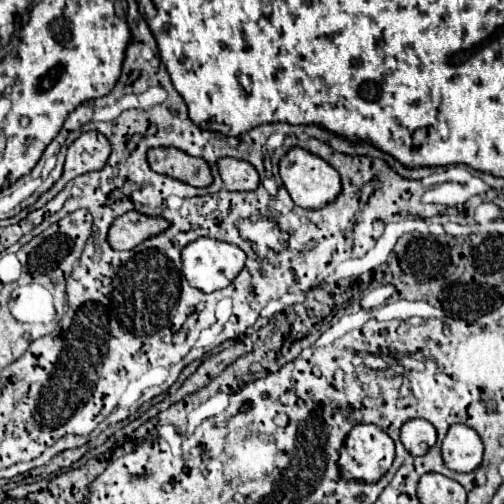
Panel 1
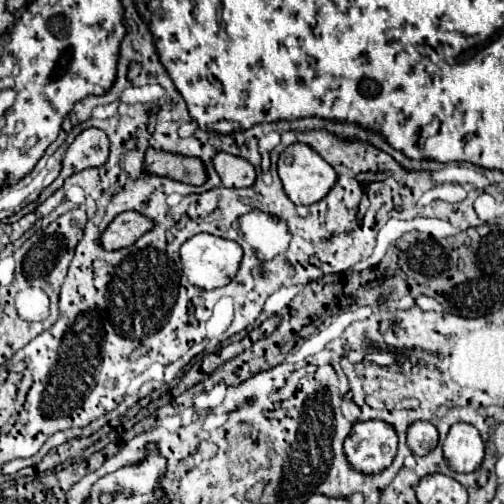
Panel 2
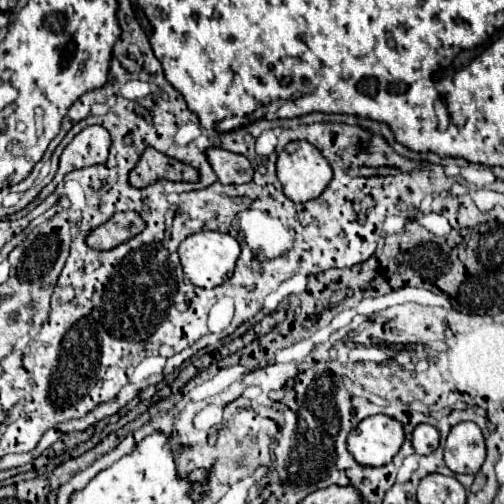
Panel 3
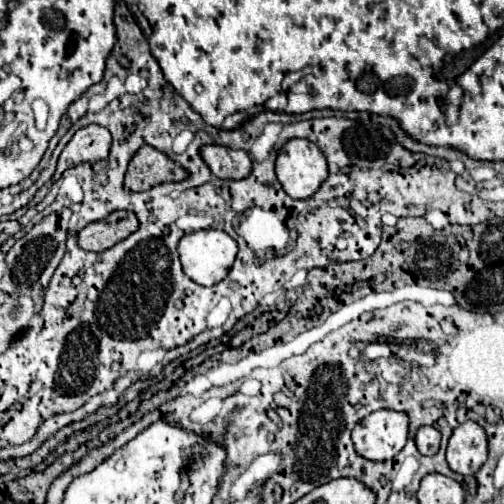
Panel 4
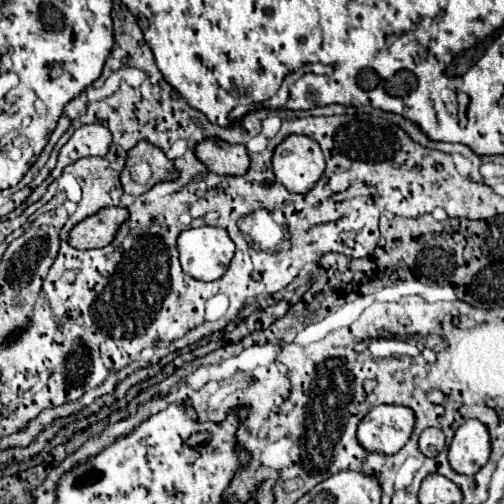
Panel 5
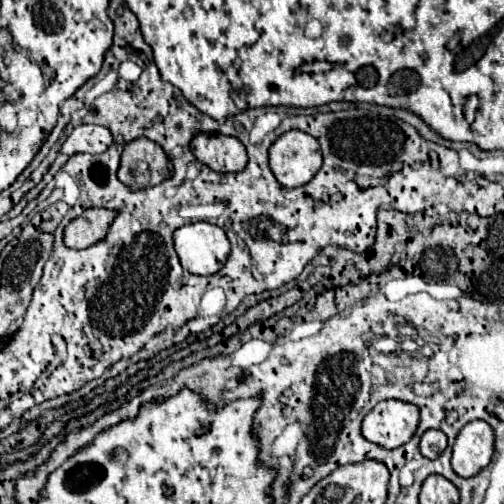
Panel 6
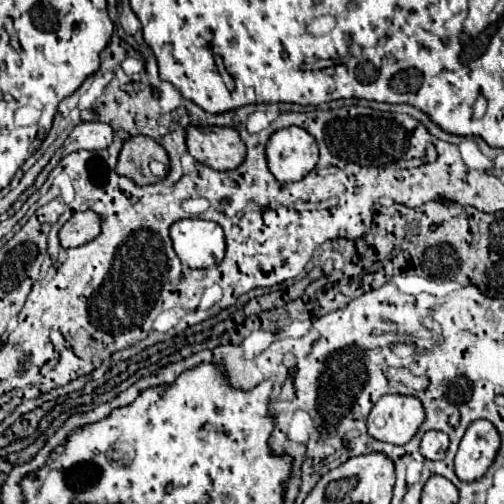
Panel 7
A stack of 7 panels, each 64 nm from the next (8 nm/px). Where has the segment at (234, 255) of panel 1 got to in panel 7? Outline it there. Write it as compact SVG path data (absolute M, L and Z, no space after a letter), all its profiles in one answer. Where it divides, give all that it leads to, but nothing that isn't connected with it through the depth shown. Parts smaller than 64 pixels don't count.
M188 218L174 222L170 228L174 250L188 268L210 268L222 262L226 254L224 232L216 222L202 218Z

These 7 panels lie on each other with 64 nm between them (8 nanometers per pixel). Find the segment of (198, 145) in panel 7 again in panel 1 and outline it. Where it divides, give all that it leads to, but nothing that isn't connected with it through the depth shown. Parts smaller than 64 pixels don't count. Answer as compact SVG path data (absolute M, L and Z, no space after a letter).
M220 158L218 160L218 170L224 180L226 190L236 190L236 192L248 192L256 190L260 184L260 176L252 164L236 158Z

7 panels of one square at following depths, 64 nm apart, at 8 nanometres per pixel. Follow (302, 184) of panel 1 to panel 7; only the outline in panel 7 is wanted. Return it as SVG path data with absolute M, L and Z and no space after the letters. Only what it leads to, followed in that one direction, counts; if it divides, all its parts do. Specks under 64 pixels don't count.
M290 126L272 134L266 158L270 172L280 182L298 182L318 164L318 144L306 130Z

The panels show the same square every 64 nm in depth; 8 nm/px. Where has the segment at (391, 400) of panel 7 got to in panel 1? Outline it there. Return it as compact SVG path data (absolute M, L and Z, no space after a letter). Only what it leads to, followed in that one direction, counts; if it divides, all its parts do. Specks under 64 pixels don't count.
M358 424L348 432L338 456L336 464L342 480L372 484L390 470L394 442L374 424Z

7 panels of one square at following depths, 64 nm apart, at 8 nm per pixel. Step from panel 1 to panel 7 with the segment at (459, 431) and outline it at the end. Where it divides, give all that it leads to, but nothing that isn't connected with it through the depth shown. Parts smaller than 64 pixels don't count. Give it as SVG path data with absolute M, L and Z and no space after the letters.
M488 420L472 422L458 446L454 458L454 472L460 480L472 482L484 476L500 448L500 434Z

